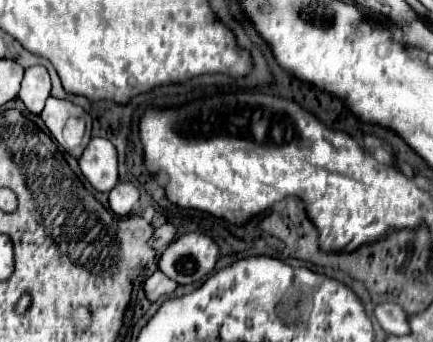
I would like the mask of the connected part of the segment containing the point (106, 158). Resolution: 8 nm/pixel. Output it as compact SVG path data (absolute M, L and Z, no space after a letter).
M93 137L79 157L79 167L97 191L111 191L119 181L117 149L109 139Z

